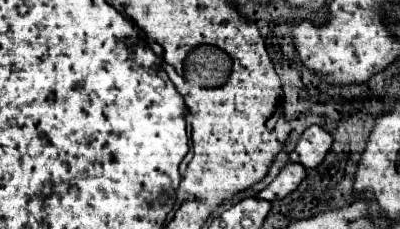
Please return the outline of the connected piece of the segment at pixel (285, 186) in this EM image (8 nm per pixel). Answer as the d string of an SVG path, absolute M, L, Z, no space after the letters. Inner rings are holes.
M287 163L285 169L277 175L277 179L267 189L263 189L257 197L265 199L265 201L283 199L289 193L293 193L303 179L305 179L305 167L297 165L297 163Z

